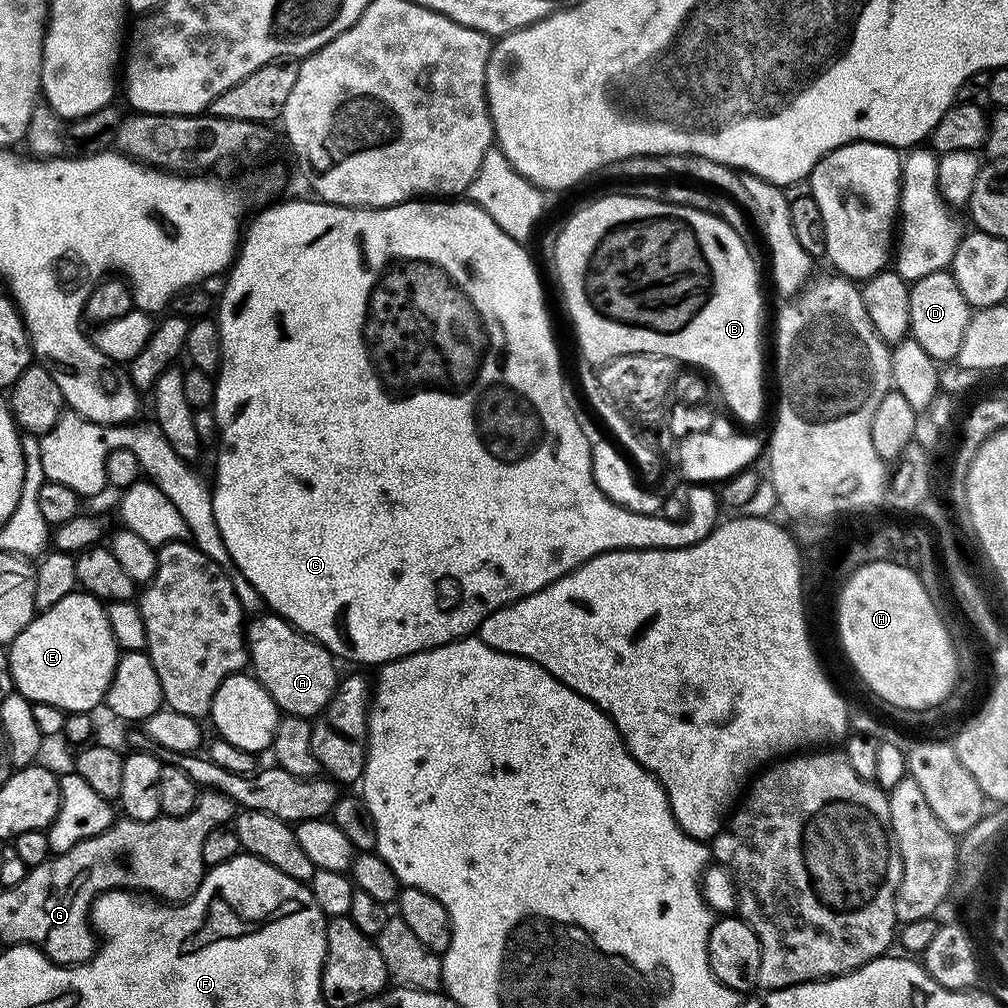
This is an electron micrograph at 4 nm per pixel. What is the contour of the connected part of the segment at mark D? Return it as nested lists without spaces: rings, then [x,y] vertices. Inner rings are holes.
[[[951,271],[926,274],[910,288],[910,336],[937,362],[952,362],[957,359],[970,317],[970,305],[962,298],[958,282]]]

